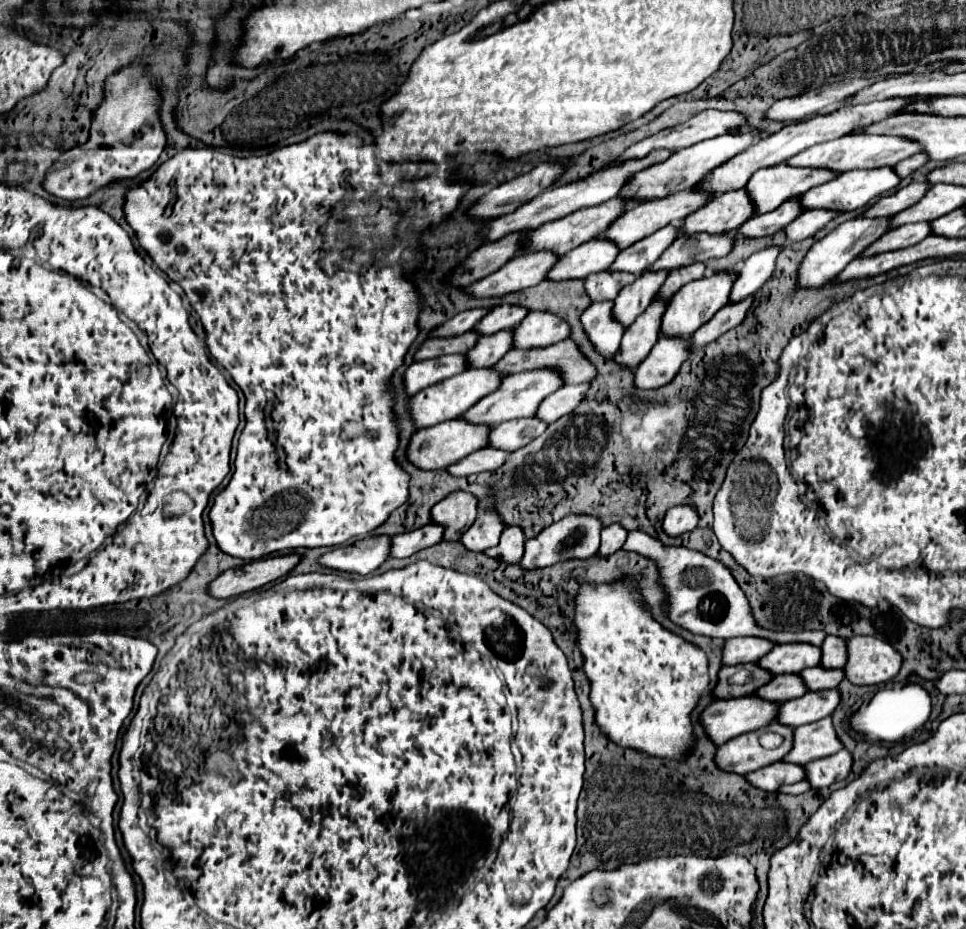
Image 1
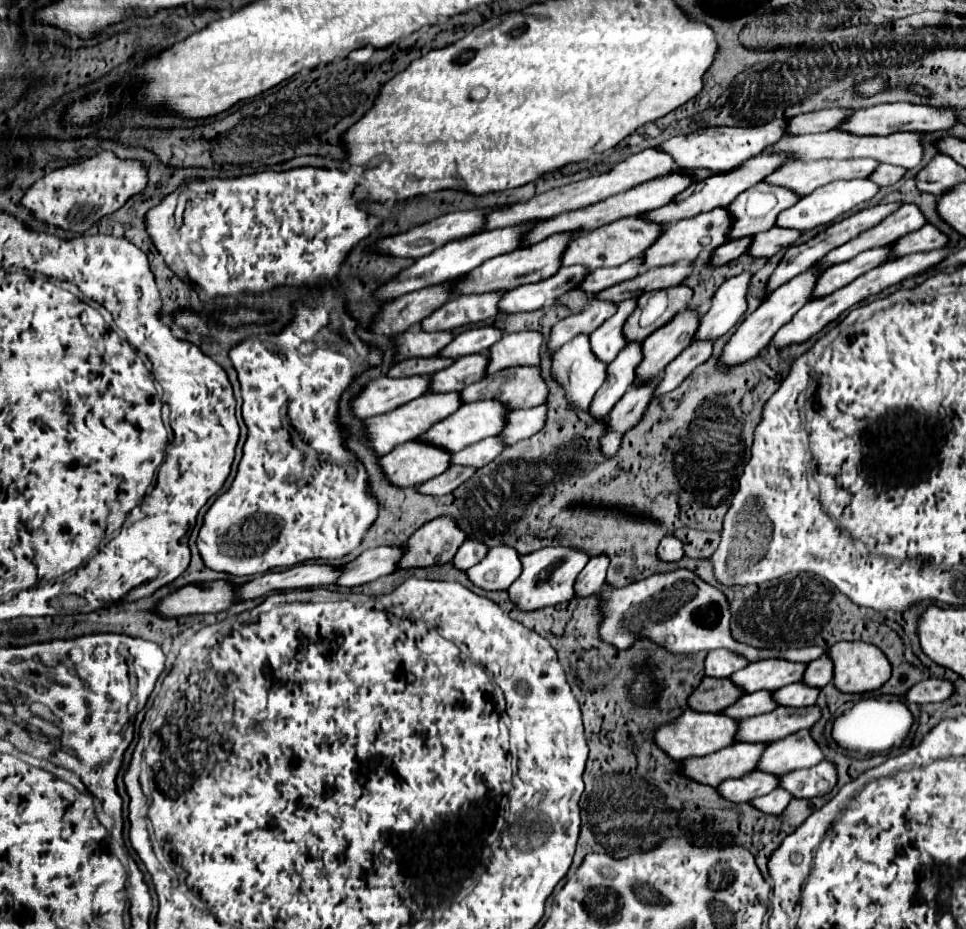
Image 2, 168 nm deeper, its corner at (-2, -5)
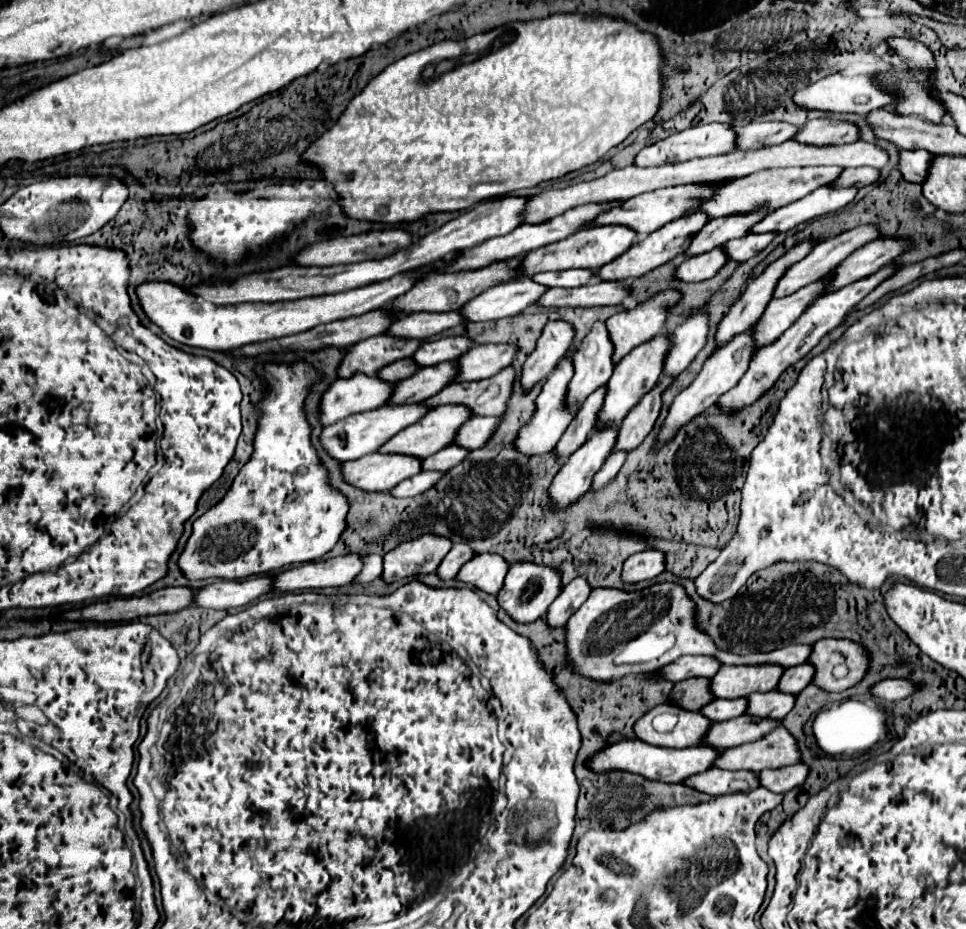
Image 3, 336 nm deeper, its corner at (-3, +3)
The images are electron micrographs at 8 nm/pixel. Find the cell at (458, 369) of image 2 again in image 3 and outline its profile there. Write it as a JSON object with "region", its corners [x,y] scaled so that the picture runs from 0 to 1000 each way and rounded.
{"region":[[[472,389],[437,395],[427,406],[412,410],[412,414],[408,417],[402,429],[402,436],[437,434],[443,427],[451,425],[455,419],[460,419],[464,410],[468,410],[468,402],[472,402]]]}

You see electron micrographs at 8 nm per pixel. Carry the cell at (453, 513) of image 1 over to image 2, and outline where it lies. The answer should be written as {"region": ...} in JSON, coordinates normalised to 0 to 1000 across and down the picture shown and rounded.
{"region":[[[459,554],[440,565],[436,565],[419,584],[421,595],[413,606],[415,612],[459,608],[467,604],[483,580],[481,572],[473,565],[471,557]]]}

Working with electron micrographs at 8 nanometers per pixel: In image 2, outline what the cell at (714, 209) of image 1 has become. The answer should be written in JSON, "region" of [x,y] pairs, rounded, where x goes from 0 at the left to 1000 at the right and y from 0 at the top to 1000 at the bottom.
{"region":[[[742,223],[738,227],[724,229],[724,231],[713,234],[713,236],[705,236],[705,238],[697,240],[695,244],[690,242],[690,247],[684,251],[684,255],[668,270],[670,290],[701,283],[701,281],[717,281],[724,274],[724,270],[742,268],[744,264],[748,264],[753,259],[759,240],[761,240],[759,231],[751,223]]]}

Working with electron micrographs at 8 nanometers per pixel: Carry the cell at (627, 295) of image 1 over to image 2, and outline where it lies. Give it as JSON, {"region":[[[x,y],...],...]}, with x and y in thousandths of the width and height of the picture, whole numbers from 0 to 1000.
{"region":[[[661,320],[643,324],[639,337],[628,346],[624,346],[624,350],[620,350],[620,354],[612,358],[612,374],[616,376],[618,384],[622,384],[624,389],[633,391],[639,384],[639,380],[649,371],[645,350],[653,341],[653,337],[659,333],[659,324]]]}

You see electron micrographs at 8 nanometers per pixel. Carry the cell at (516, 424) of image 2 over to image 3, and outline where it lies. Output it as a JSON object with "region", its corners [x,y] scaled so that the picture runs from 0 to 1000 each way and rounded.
{"region":[[[487,449],[470,468],[468,479],[482,481],[482,483],[495,483],[505,475],[505,466],[513,460],[513,453],[518,449]]]}

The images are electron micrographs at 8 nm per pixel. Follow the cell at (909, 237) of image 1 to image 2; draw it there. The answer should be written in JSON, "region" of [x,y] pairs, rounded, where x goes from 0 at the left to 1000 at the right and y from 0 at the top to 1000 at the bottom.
{"region":[[[924,262],[908,266],[908,268],[898,268],[889,274],[885,274],[879,281],[873,281],[873,283],[866,283],[866,285],[858,287],[848,298],[842,320],[854,320],[856,315],[862,315],[864,311],[871,311],[873,307],[881,305],[889,296],[893,296],[893,294],[910,287],[912,283],[916,283],[922,277],[922,272],[924,272]]]}

